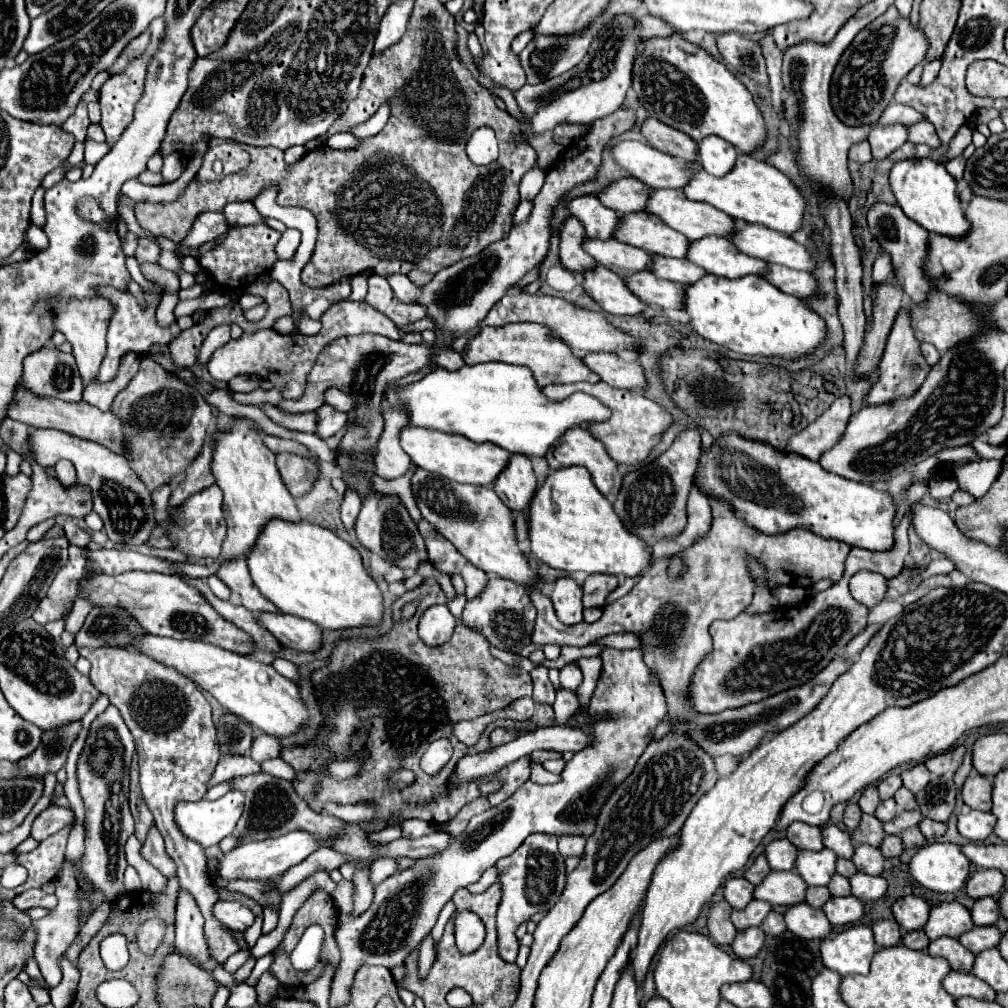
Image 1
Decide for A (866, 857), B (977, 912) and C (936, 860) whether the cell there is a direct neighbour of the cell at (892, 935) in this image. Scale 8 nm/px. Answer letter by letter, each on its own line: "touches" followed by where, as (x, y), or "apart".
A: apart
B: apart
C: apart

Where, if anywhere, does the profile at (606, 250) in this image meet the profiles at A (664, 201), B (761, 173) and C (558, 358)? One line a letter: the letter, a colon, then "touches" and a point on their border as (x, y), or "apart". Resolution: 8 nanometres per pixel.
A: apart
B: apart
C: apart

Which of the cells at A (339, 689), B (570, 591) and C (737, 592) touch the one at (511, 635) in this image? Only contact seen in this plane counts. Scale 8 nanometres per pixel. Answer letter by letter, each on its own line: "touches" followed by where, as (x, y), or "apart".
A: touches (478, 632)
B: apart
C: touches (536, 614)

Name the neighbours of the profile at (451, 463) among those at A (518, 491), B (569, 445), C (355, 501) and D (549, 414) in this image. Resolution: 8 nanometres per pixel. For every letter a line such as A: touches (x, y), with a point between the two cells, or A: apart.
A: touches (503, 470)
B: apart
C: apart
D: touches (463, 435)

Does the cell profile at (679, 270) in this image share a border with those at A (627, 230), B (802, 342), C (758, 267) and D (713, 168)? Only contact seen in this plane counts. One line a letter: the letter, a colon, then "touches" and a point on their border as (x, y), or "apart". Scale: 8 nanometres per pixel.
A: touches (670, 257)
B: touches (697, 280)
C: touches (698, 265)
D: apart

